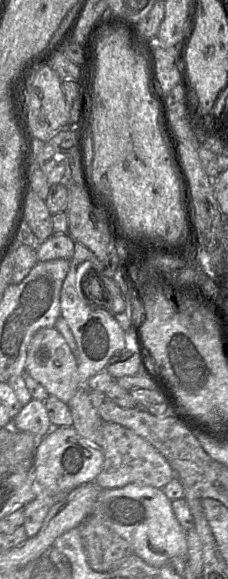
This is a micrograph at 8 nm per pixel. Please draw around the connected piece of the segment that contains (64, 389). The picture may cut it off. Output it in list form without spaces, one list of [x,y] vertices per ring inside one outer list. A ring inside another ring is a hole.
[[[45,327],[33,336],[27,351],[25,372],[40,383],[50,396],[68,403],[79,389],[76,358],[55,327]]]

